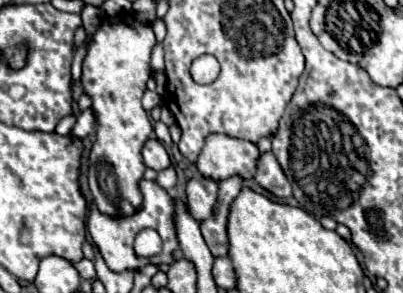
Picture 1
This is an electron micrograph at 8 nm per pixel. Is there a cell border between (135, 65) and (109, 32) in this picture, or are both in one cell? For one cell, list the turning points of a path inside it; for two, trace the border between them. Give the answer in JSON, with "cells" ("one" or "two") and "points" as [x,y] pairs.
{"cells":"one","points":[[122,46]]}

